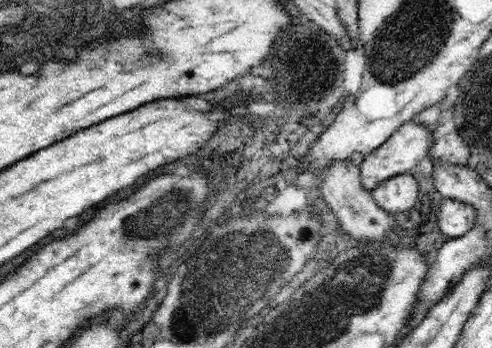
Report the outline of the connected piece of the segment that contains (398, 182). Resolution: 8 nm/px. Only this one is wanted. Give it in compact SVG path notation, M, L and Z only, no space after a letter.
M409 171L382 181L371 193L380 208L394 214L414 207L419 195L419 186L415 176Z

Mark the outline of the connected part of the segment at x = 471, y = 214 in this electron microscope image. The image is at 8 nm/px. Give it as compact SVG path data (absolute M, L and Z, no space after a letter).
M442 198L439 211L439 227L449 239L458 239L475 224L476 209L471 204Z

